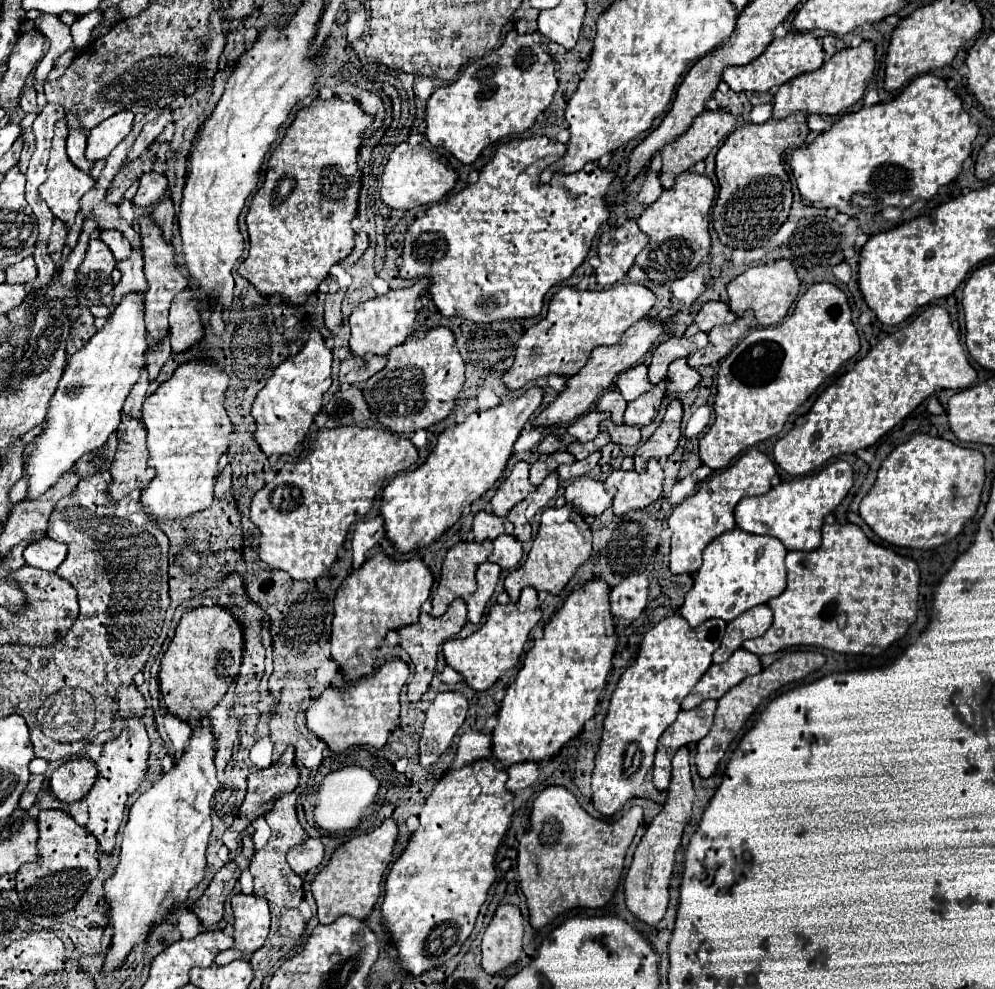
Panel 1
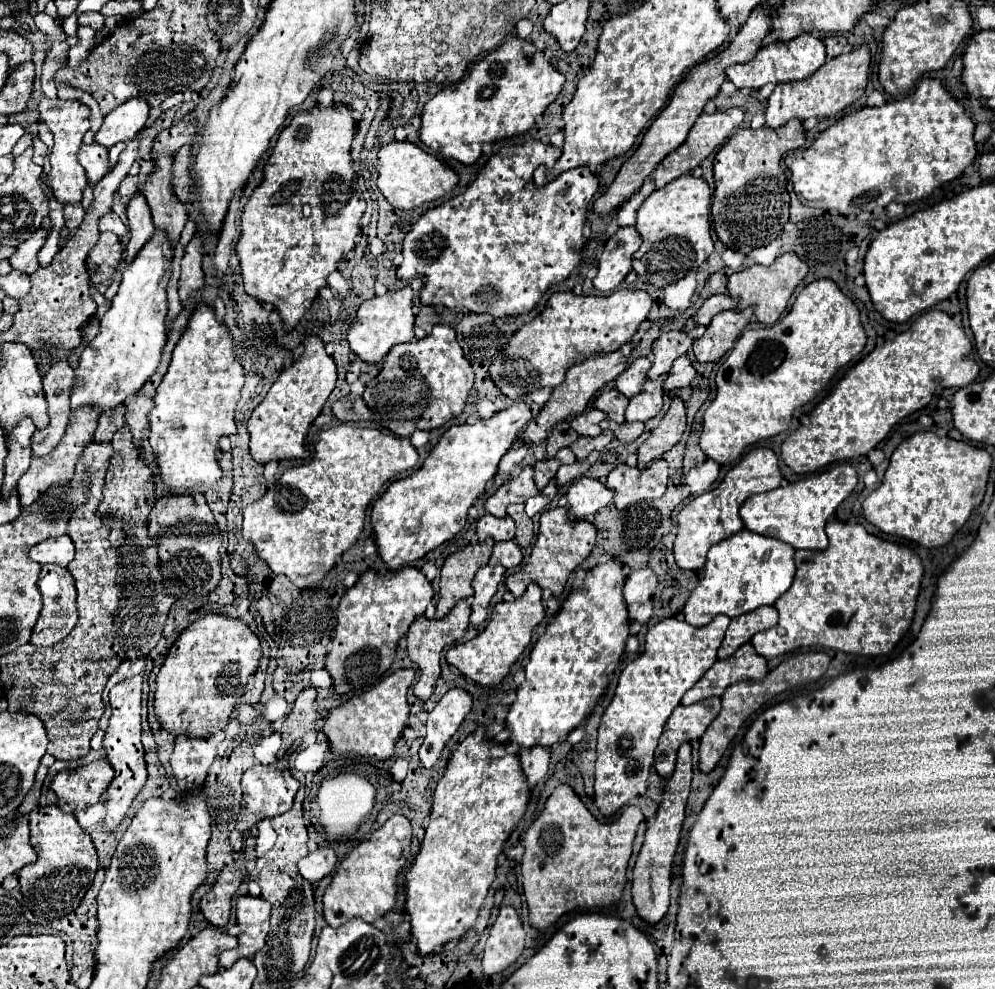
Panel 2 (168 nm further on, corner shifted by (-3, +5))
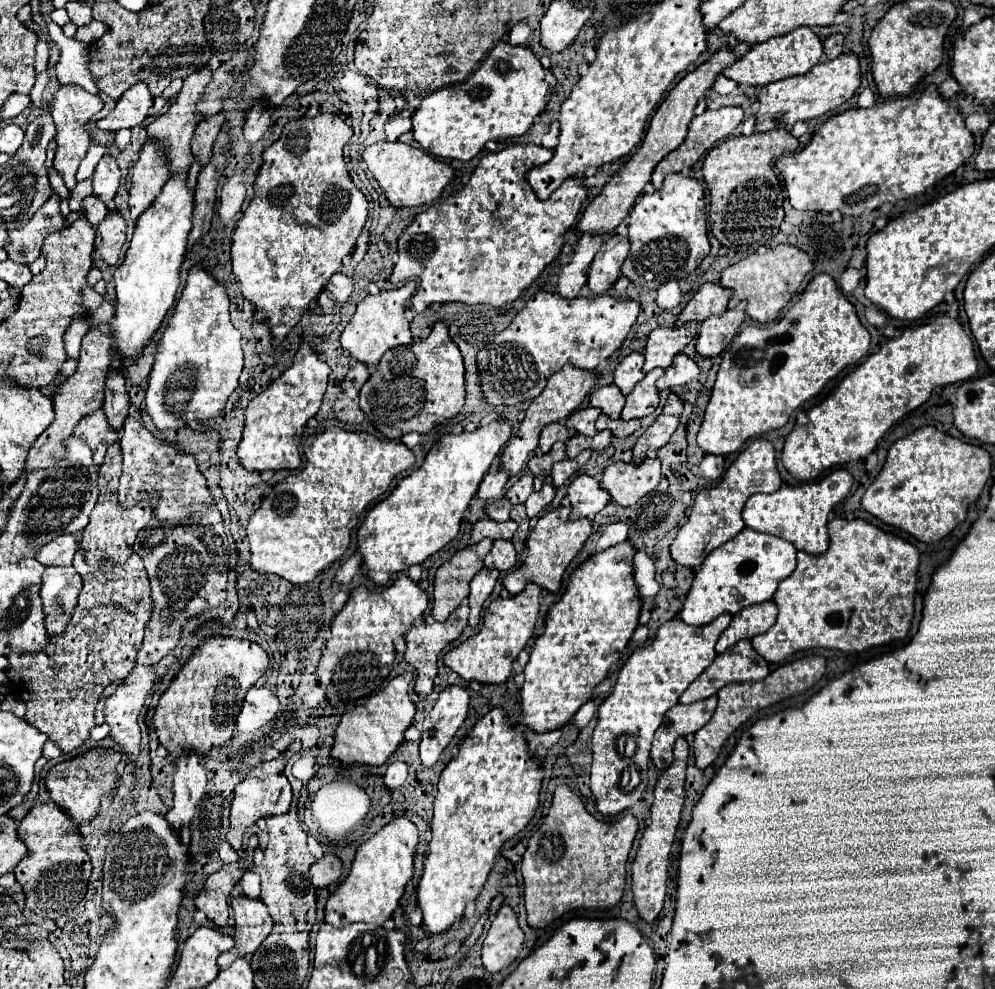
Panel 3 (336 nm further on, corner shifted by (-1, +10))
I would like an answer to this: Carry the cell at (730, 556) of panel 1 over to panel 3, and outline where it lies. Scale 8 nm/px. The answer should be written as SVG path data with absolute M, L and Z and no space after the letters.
M745 527L733 541L727 541L721 549L713 549L703 561L679 617L687 625L703 627L721 613L735 615L749 605L771 601L779 583L795 571L795 553L797 549L789 541Z

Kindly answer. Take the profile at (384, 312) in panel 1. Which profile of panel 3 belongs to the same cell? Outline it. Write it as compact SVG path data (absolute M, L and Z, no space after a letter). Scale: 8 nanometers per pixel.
M407 281L399 289L381 291L379 295L367 295L363 301L359 301L355 315L351 317L345 331L341 333L343 349L347 349L361 363L375 367L387 349L393 349L399 345L409 345L411 331L409 331L409 319L405 317L405 309L407 309L407 303L409 303L411 295L415 293L415 289L417 289L417 283Z

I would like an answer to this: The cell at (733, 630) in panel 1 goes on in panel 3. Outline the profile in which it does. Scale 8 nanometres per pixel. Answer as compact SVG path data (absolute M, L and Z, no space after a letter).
M773 601L741 609L741 613L733 615L729 627L721 633L715 651L723 653L727 647L731 647L741 639L751 639L759 633L765 633L769 627L773 627L775 617L777 617L777 605Z

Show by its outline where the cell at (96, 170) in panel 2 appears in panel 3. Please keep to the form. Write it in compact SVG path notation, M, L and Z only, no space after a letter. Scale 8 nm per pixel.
M109 153L103 155L93 173L93 195L101 197L105 203L113 201L119 187L119 177L121 171L117 167L117 161Z

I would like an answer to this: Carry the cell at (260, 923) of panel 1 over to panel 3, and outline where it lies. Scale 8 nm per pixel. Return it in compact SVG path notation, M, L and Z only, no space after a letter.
M245 895L233 897L231 907L235 915L235 947L221 953L221 969L229 967L237 957L249 957L255 953L273 927L273 919L261 899L251 899Z

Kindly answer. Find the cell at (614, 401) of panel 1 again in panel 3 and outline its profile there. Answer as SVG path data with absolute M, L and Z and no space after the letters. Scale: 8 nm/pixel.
M615 385L597 387L591 393L591 405L593 407L599 407L607 417L619 419L621 417L621 411L625 407L625 395Z

